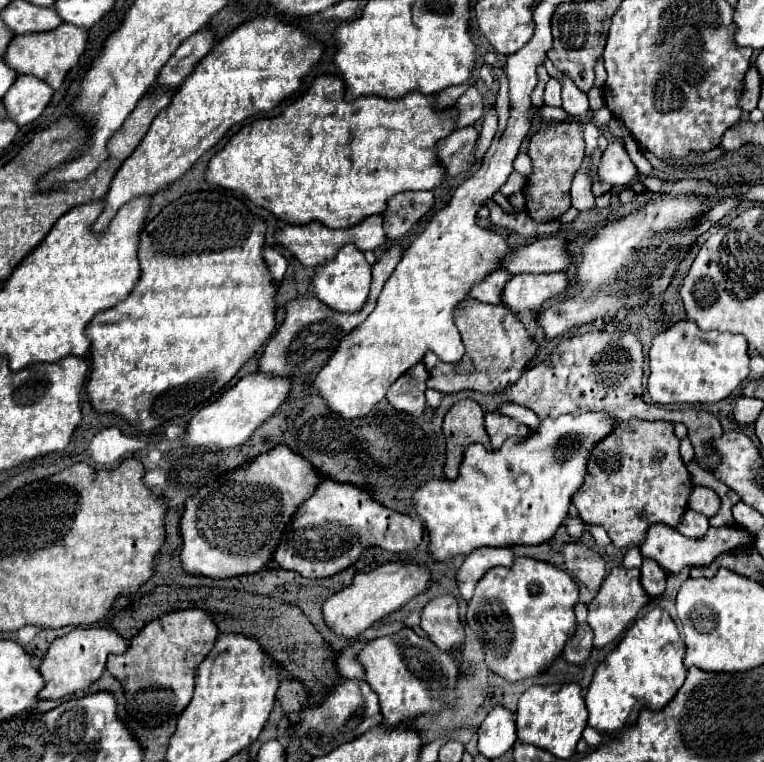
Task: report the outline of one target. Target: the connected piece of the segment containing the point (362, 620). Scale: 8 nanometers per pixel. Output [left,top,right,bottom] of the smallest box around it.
[324,563,430,639]

